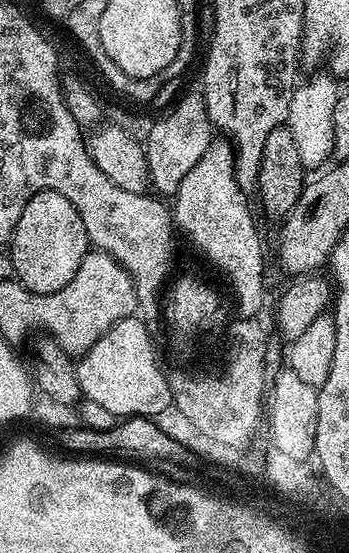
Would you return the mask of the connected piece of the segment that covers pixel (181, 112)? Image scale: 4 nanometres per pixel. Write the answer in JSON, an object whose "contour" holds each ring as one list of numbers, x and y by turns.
{"contour":[[203,95,184,96,161,120,153,119,153,130,144,144,151,187,157,188,155,191,164,198,175,194,182,178,186,178,186,174,190,174,191,168,197,164,198,158,206,154,213,139,214,129,208,117]]}

